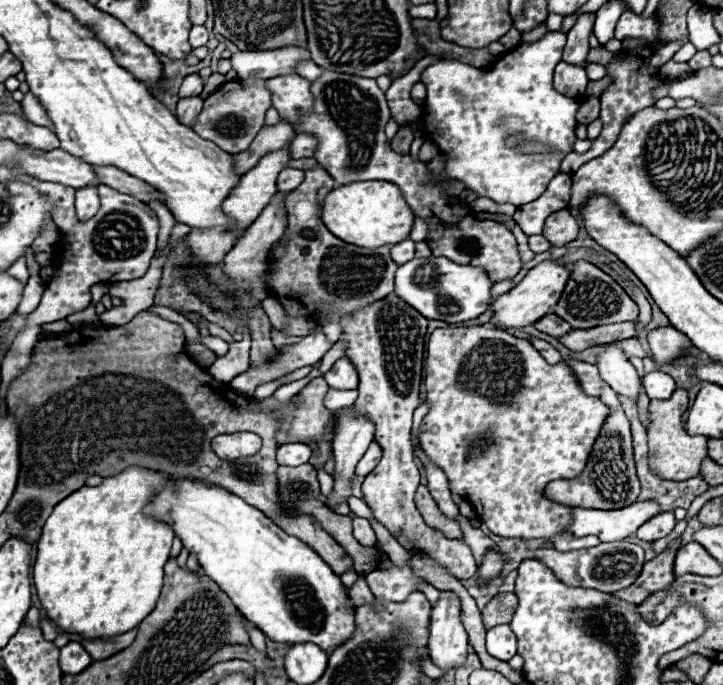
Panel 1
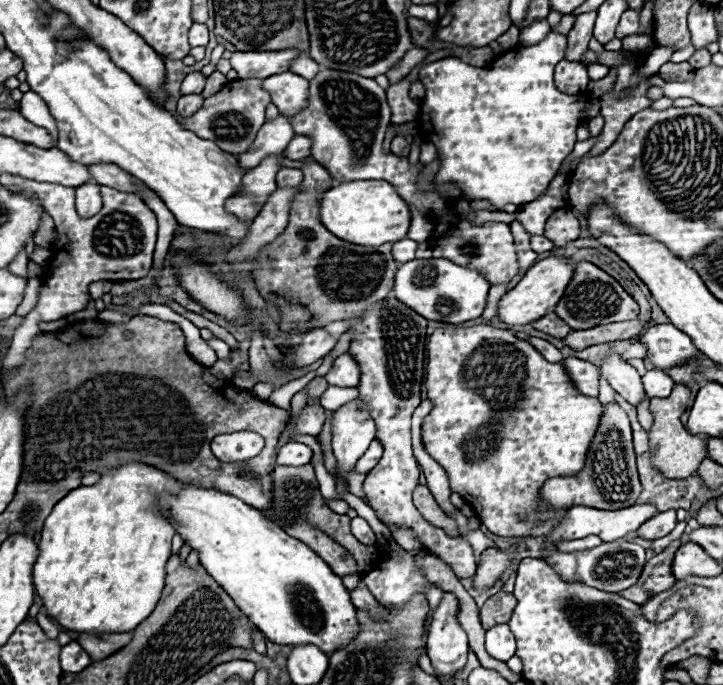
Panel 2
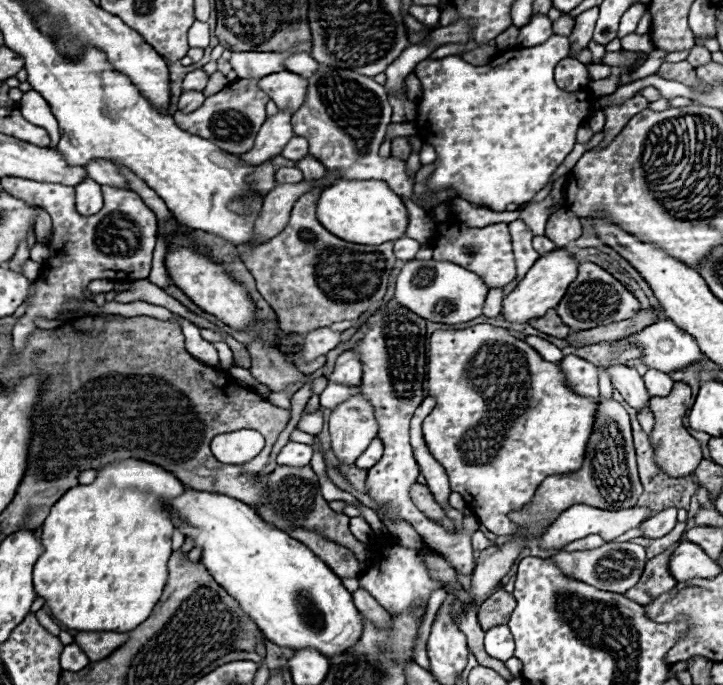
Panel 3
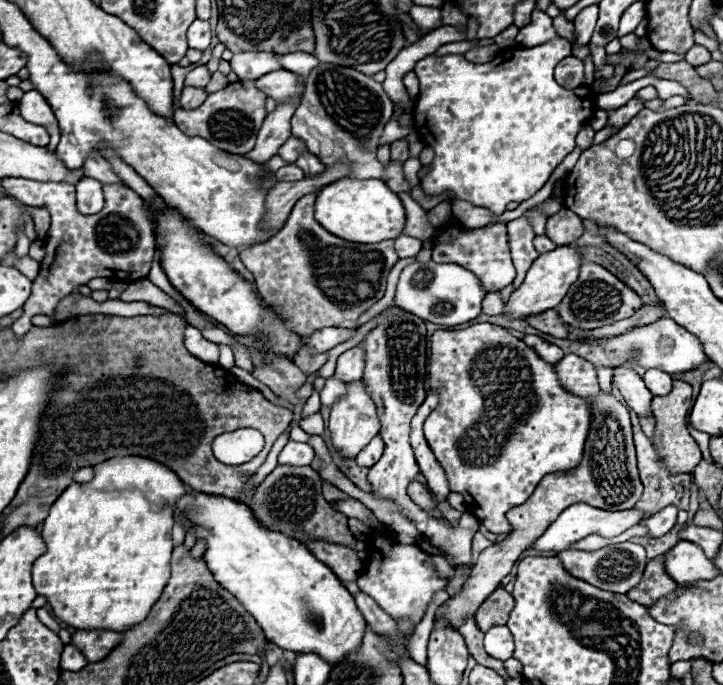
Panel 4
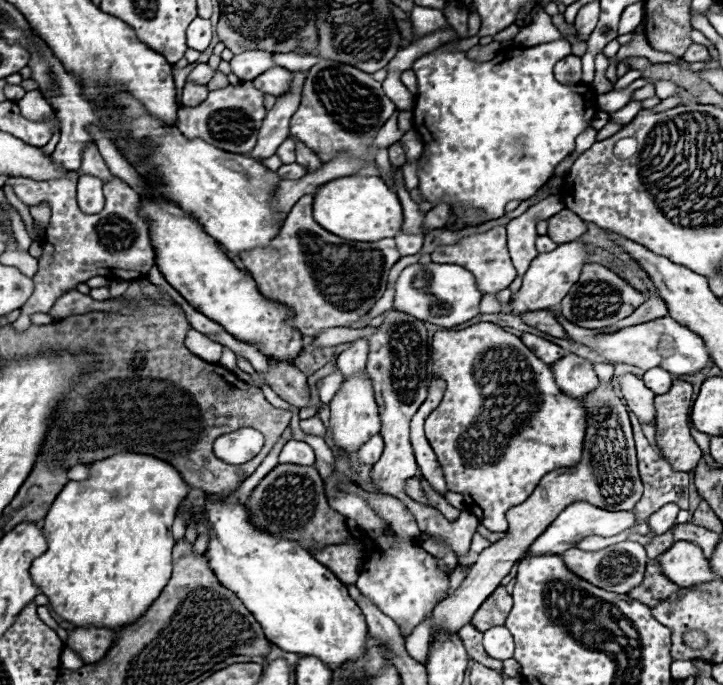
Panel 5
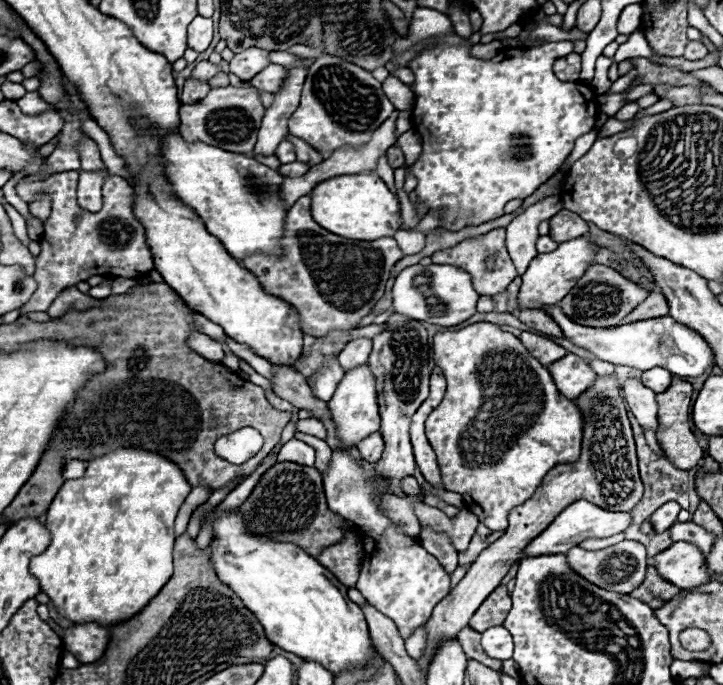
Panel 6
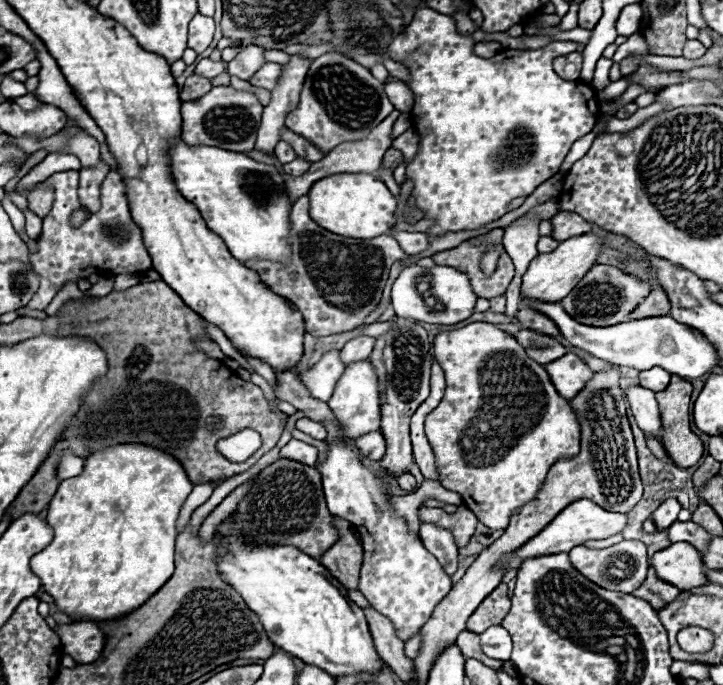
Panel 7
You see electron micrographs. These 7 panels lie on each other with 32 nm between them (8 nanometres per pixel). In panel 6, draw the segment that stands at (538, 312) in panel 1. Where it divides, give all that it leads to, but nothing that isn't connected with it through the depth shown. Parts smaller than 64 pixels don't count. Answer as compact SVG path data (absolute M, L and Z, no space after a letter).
M578 236L574 240L562 242L556 250L548 252L548 254L538 254L526 274L522 276L522 292L518 292L518 310L522 308L540 308L544 304L558 304L580 280L580 276L584 276L586 268L590 264L594 264L594 256L598 254L598 246L594 244L594 240L590 236Z

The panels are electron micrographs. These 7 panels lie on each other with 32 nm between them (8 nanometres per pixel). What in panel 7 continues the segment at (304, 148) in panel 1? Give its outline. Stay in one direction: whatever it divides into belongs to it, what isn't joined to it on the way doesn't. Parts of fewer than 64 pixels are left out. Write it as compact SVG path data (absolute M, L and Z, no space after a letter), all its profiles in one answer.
M278 142L278 144L276 144L276 148L274 148L274 154L276 154L276 158L278 158L282 164L292 162L292 160L296 158L296 154L292 152L292 146L290 146L290 144L286 144L286 142Z

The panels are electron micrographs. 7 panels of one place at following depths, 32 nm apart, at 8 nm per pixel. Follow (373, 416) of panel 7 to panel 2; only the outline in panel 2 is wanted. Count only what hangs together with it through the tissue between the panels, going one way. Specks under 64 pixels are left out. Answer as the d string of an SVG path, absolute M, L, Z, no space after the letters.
M354 398L352 402L334 410L330 426L332 450L338 460L336 472L342 480L346 480L348 472L360 458L360 452L366 452L368 444L376 438L376 422L372 422L366 404L362 404L360 398Z

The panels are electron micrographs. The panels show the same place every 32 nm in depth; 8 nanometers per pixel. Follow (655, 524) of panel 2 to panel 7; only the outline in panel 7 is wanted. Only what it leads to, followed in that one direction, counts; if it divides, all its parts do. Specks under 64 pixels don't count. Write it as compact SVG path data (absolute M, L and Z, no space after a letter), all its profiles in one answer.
M676 498L664 500L664 502L660 504L660 508L652 514L652 520L654 520L656 528L658 528L658 530L664 530L664 528L672 526L680 510L682 510L682 506L680 506L680 502L678 502Z

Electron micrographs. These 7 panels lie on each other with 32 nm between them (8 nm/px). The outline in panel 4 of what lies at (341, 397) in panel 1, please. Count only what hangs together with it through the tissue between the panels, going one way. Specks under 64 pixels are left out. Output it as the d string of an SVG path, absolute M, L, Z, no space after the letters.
M336 376L326 378L326 384L324 384L324 388L320 390L320 400L322 400L322 404L324 404L324 406L330 406L340 394L344 394L344 390L346 390L346 386L344 386L342 380L338 380Z

